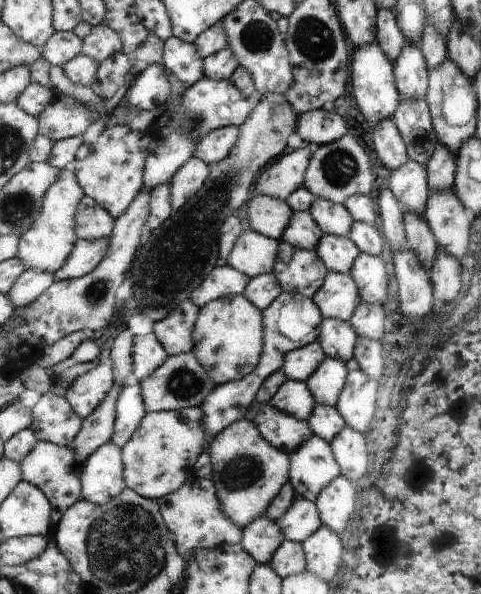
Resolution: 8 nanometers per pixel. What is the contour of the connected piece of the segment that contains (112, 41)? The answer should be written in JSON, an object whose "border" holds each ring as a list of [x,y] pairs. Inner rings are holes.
{"border":[[[106,23],[95,27],[93,33],[85,39],[84,44],[84,54],[101,64],[122,52],[125,47],[121,34]]]}

